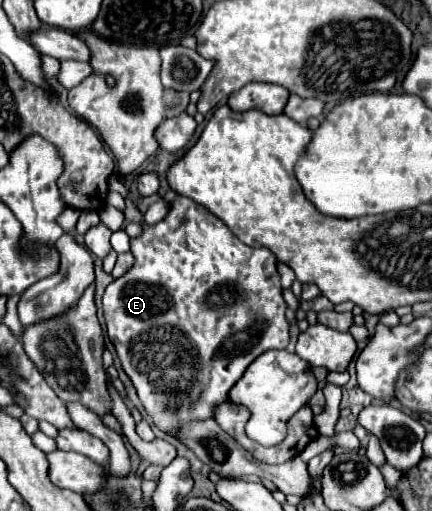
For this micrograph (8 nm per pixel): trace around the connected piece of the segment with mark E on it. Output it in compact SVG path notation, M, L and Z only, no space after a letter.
M175 197L173 203L169 205L169 213L159 223L147 225L143 221L141 227L143 227L143 233L139 237L131 239L131 253L135 257L135 263L123 277L119 277L119 279L115 279L107 285L105 295L103 295L103 315L105 315L109 339L115 345L115 351L121 359L123 371L133 381L133 385L137 389L137 395L139 395L145 411L153 419L153 423L161 431L167 433L167 431L173 431L177 425L181 425L181 421L211 419L211 409L215 405L219 405L219 401L227 401L227 393L229 393L231 385L235 385L235 381L239 381L239 377L245 373L247 365L253 359L257 359L263 351L285 349L287 347L287 343L289 343L289 323L285 319L287 303L283 299L283 289L279 285L275 255L269 249L249 247L243 241L239 241L223 225L223 221L219 221L213 213L207 213L207 209L203 209L201 205L195 205L195 201L191 201L187 197Z

